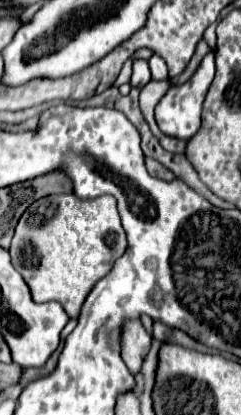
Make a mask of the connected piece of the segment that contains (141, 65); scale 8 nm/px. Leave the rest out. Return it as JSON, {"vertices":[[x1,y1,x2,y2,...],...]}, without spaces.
{"vertices":[[137,60,133,64,133,76,131,76,131,86,137,86,137,88,143,88,147,82,151,80,151,74,149,74,149,64,145,60]]}

